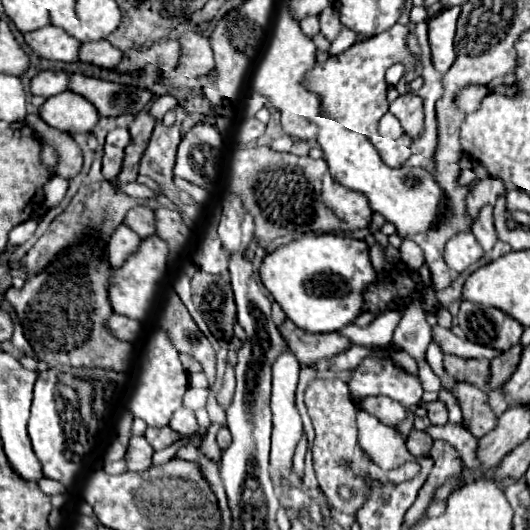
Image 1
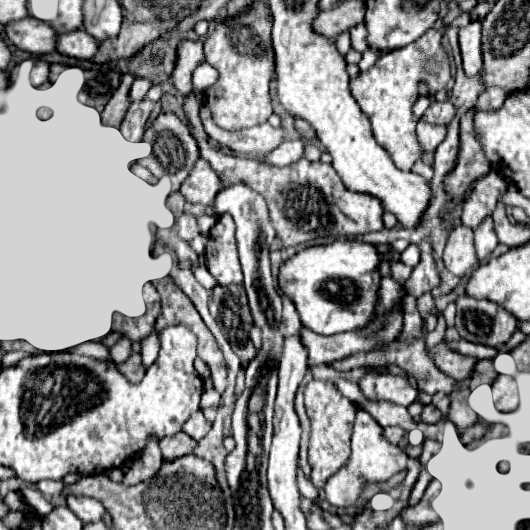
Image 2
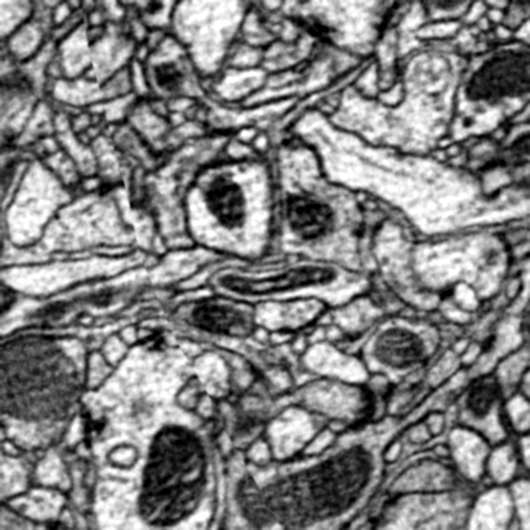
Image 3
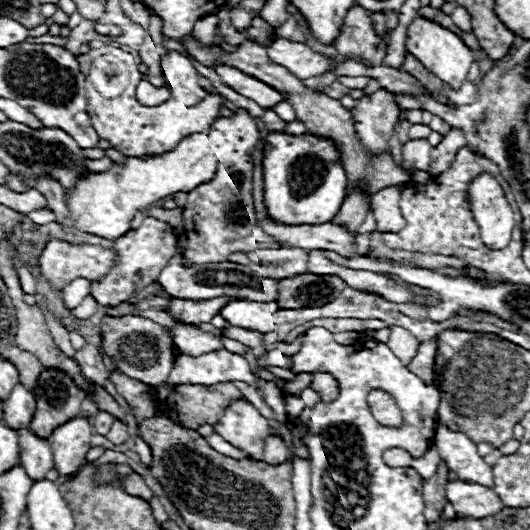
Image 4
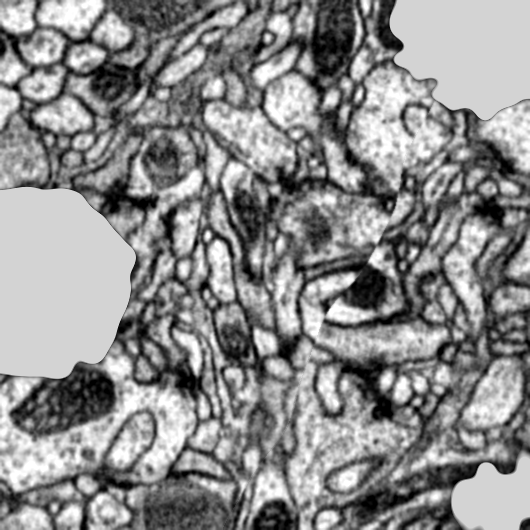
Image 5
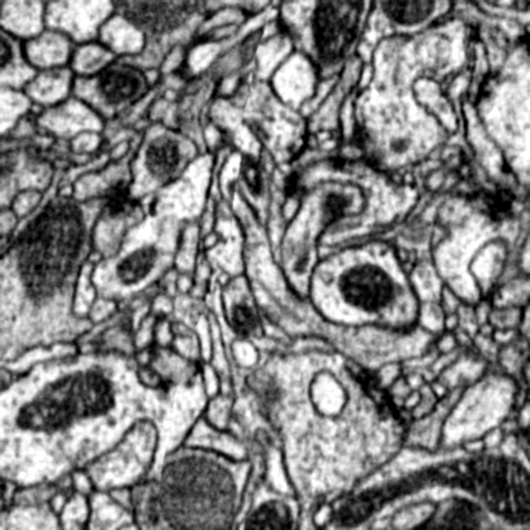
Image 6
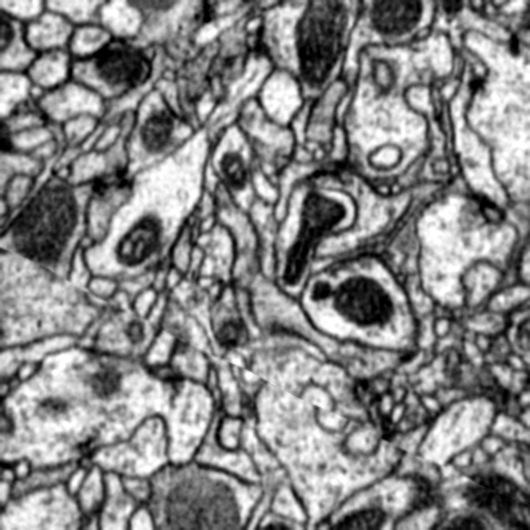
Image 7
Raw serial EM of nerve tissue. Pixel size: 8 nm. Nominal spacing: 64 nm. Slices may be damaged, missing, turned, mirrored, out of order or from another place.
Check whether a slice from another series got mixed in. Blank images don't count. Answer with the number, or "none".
none

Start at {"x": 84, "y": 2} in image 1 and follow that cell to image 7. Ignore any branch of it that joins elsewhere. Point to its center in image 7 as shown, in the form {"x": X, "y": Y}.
{"x": 121, "y": 17}

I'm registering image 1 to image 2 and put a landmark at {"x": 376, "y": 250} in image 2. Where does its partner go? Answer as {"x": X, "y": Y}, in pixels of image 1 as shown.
{"x": 369, "y": 247}

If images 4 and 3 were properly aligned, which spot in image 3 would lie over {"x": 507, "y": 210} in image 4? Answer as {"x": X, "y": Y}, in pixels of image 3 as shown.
{"x": 12, "y": 209}

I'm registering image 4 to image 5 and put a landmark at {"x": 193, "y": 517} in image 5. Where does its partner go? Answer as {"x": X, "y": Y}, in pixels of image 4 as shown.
{"x": 480, "y": 368}

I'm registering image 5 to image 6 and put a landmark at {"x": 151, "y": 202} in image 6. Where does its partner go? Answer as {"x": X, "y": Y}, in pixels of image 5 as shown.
{"x": 149, "y": 200}

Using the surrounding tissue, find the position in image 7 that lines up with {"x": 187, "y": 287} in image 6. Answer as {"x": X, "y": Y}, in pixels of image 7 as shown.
{"x": 181, "y": 269}

